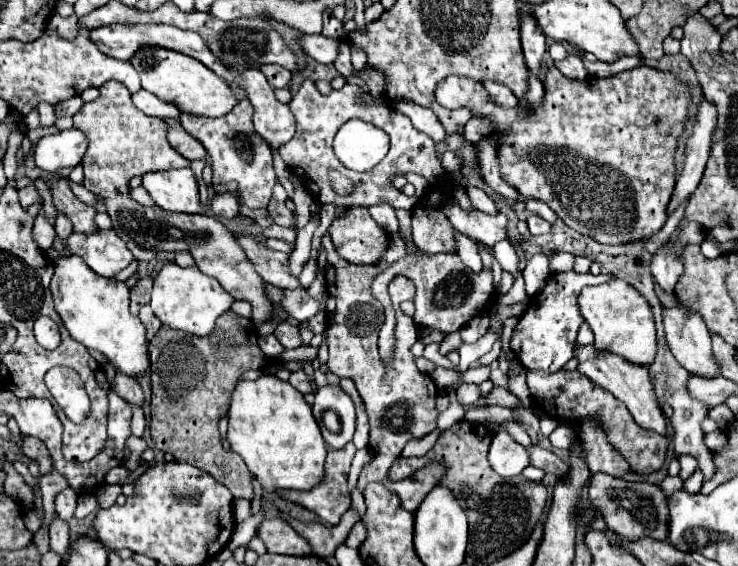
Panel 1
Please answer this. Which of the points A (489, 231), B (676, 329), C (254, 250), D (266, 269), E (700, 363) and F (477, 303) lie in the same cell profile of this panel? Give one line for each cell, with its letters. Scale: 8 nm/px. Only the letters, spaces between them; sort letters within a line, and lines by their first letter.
A
B E
C D
F

